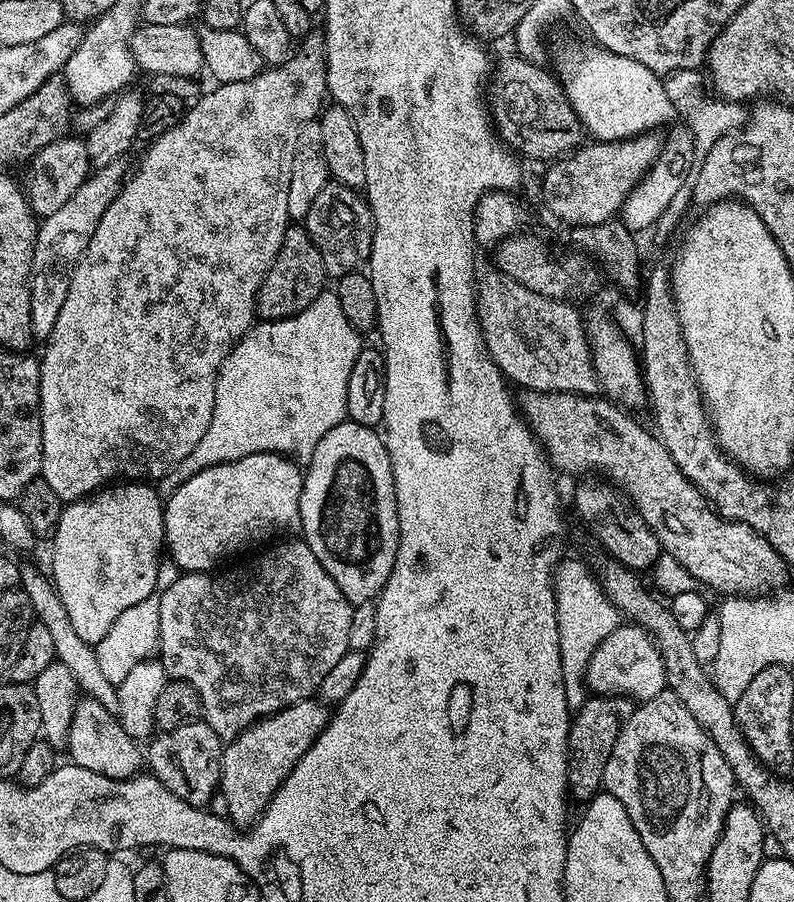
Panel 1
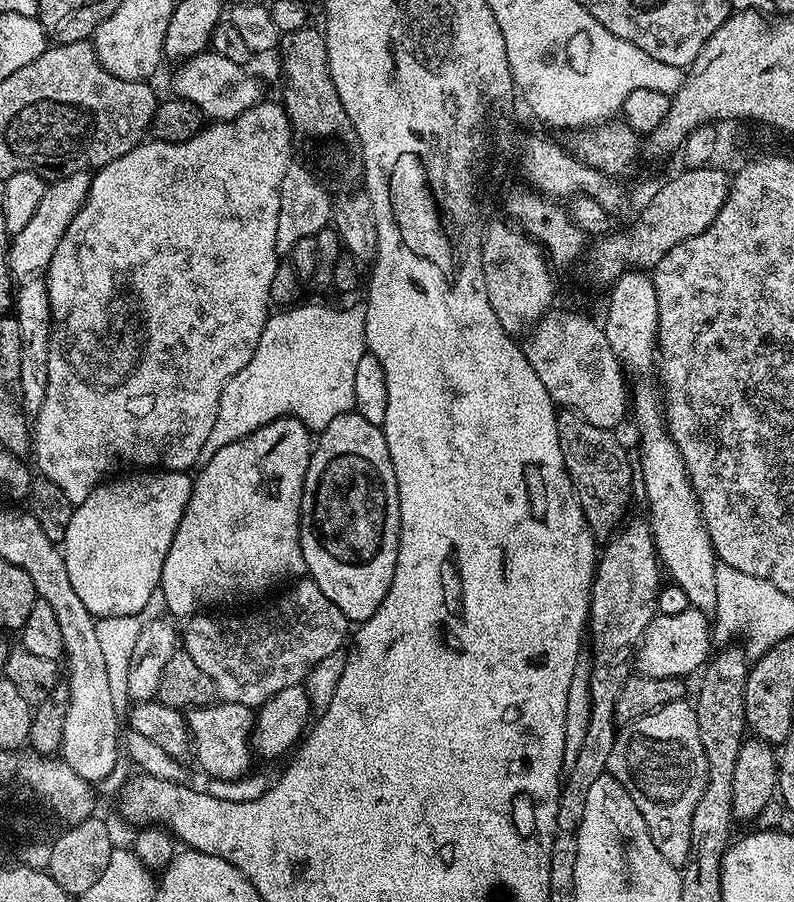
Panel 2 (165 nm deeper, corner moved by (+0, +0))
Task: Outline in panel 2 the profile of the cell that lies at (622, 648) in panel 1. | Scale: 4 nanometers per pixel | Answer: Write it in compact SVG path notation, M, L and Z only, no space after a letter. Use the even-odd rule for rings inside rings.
M688 607L673 616L658 614L650 626L646 626L644 636L640 639L634 653L634 668L639 675L650 678L688 678L691 672L699 673L708 663L713 651L712 644L714 645L714 632L709 617L698 609Z

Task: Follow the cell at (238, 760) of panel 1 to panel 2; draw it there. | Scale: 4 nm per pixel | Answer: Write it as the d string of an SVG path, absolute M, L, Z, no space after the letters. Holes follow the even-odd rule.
M213 702L207 708L187 709L188 734L192 738L191 751L205 772L214 780L233 780L247 776L253 767L254 753L250 747L252 728L256 725L256 712L241 704Z

